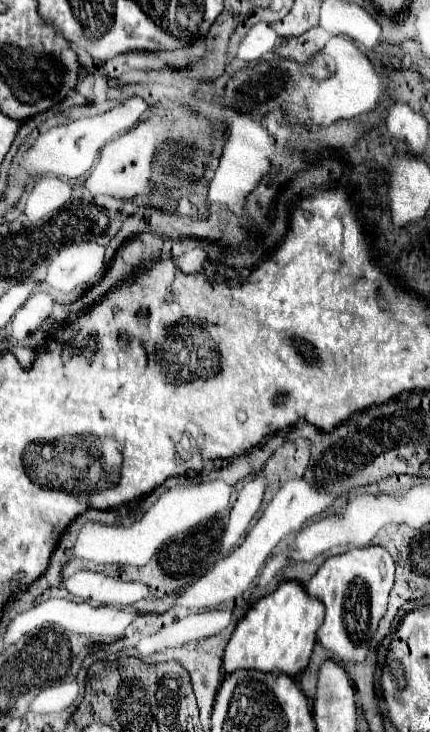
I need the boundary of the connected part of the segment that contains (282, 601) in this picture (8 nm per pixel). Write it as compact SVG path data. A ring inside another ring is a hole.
M284 580L272 594L260 598L248 614L238 622L228 648L224 652L224 670L252 668L260 672L284 672L296 676L302 672L312 656L316 632L324 620L324 604L310 598L298 580Z

